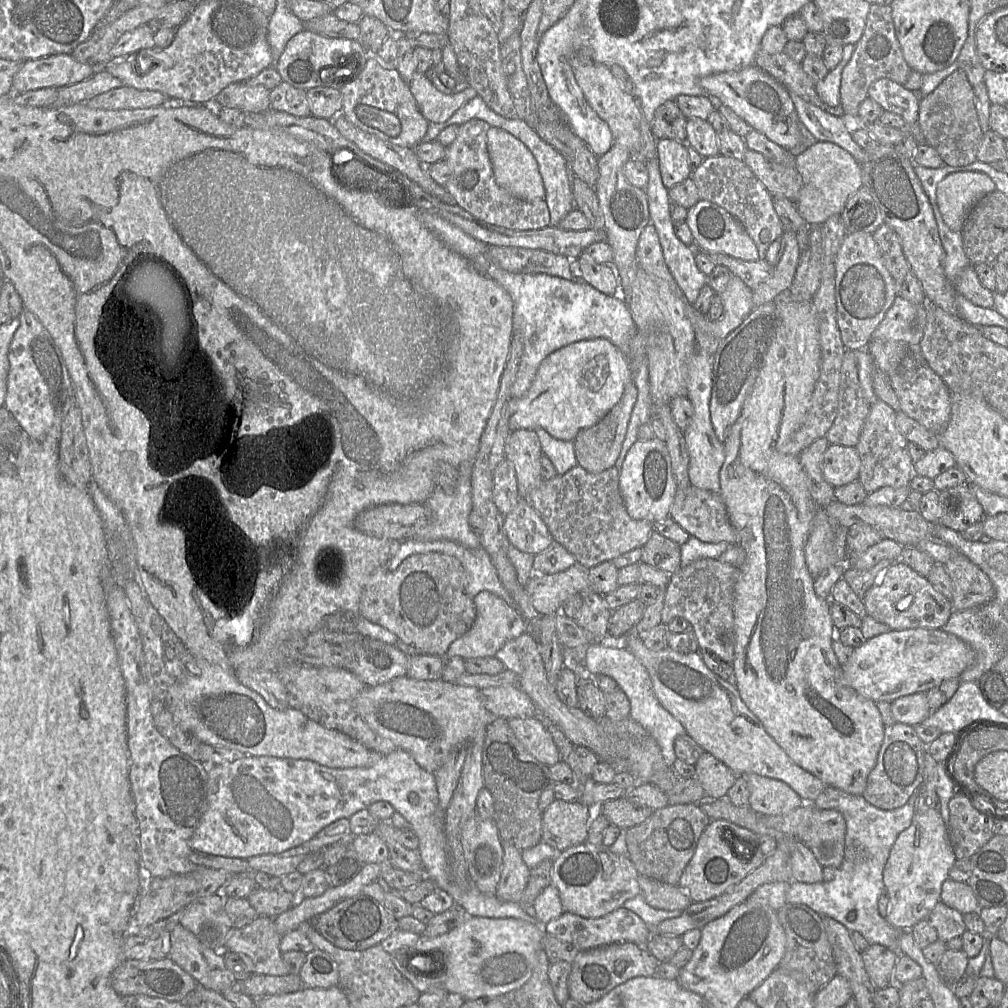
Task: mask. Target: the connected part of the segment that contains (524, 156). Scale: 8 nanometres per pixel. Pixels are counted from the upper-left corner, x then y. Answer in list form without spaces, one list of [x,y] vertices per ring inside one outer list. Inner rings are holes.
[[[491,126],[487,131],[487,148],[497,184],[513,196],[527,200],[545,198],[545,188],[538,164],[531,151],[509,132]]]

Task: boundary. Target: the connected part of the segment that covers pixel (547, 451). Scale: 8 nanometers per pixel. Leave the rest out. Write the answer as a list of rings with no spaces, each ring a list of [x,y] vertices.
[[[542,428],[534,430],[539,438],[542,453],[550,459],[558,475],[577,465],[574,442],[558,440]]]

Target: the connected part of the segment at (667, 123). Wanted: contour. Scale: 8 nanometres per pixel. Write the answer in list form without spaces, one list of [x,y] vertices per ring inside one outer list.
[[[669,100],[656,109],[650,129],[657,140],[670,139],[686,143],[687,120],[676,103]]]

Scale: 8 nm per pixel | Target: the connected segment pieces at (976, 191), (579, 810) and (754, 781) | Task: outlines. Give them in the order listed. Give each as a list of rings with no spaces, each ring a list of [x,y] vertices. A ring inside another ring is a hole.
[[[955,172],[947,175],[937,185],[936,200],[946,225],[961,232],[973,206],[996,186],[982,172]]]
[[[554,799],[543,812],[542,841],[558,853],[587,841],[590,822],[596,812],[581,801]]]
[[[754,773],[742,775],[749,790],[749,807],[760,816],[785,815],[801,807],[803,800],[786,783]]]

